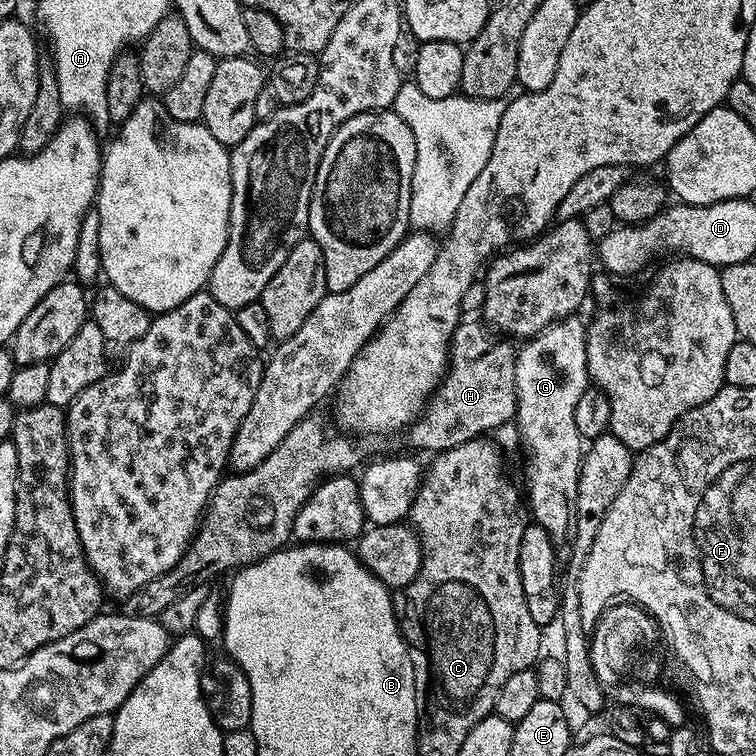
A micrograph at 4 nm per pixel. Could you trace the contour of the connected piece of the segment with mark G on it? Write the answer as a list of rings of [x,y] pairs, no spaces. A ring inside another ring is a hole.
[[[573,314],[564,320],[555,320],[549,328],[542,330],[537,336],[531,337],[528,344],[516,353],[516,418],[514,428],[520,431],[520,440],[528,447],[528,492],[526,488],[526,500],[530,505],[530,516],[535,523],[538,523],[550,534],[552,545],[556,547],[557,561],[571,561],[574,556],[574,545],[576,543],[576,499],[578,498],[578,478],[580,477],[580,461],[582,459],[582,438],[578,434],[578,425],[574,422],[574,412],[578,407],[578,398],[590,386],[588,379],[588,367],[586,366],[586,338],[588,330],[585,321],[580,321],[579,315]]]

